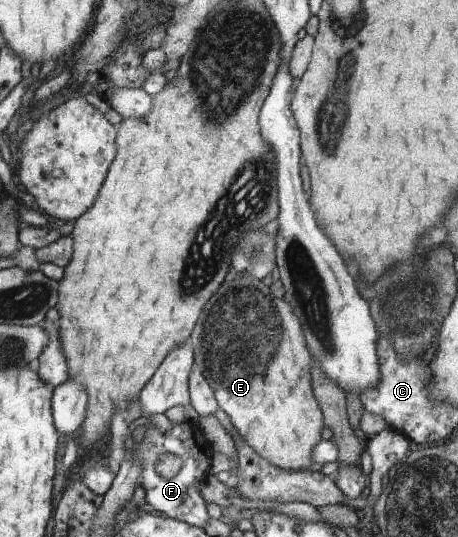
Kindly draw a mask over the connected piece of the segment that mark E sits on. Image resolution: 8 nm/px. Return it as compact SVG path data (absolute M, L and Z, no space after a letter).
M248 273L228 275L224 295L218 291L200 315L190 341L194 345L196 366L212 385L219 406L228 415L234 428L250 447L254 447L270 463L288 469L315 468L314 447L322 441L325 417L312 383L313 355L308 349L303 324L290 303L276 297L270 286Z

